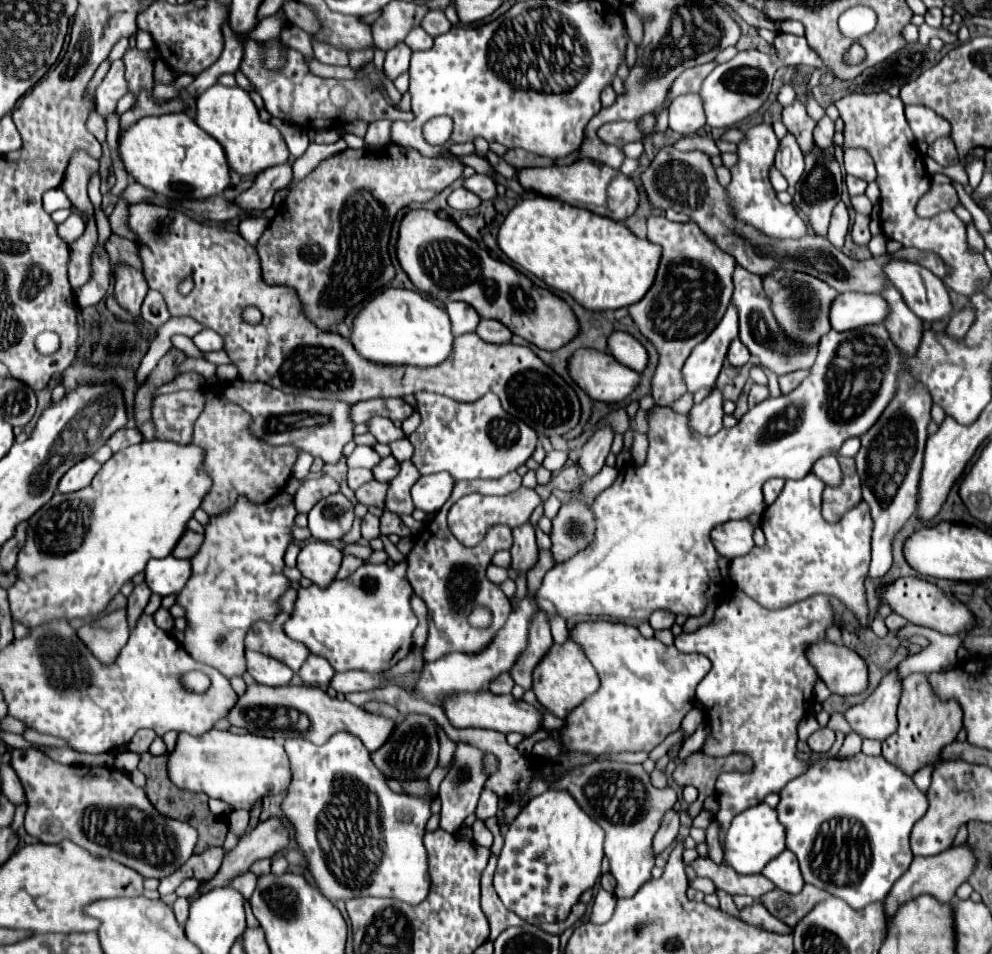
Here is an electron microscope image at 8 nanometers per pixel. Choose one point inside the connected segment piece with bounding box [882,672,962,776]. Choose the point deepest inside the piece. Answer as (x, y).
(926, 723)

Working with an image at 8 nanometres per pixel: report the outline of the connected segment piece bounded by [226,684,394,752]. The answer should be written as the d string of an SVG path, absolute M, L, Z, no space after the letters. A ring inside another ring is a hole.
M250 684L246 692L238 696L236 704L228 710L226 720L232 726L246 728L252 734L268 736L274 740L286 740L306 732L306 738L314 744L324 744L332 732L346 730L356 734L368 752L376 752L384 740L388 740L388 732L392 732L392 720L384 720L382 716L372 716L362 708L350 704L348 700L330 698L322 688L312 684L286 684L286 686L264 686L264 684Z

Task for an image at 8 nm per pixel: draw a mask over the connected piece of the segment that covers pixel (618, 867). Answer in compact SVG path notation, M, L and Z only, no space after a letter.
M592 762L580 768L574 768L552 784L552 788L564 788L572 792L580 808L588 812L606 832L604 852L610 862L610 874L616 878L616 898L632 898L640 884L648 882L650 870L654 868L652 860L652 838L658 832L664 814L676 804L678 794L672 786L656 788L652 786L650 774L642 764L624 764L624 762Z

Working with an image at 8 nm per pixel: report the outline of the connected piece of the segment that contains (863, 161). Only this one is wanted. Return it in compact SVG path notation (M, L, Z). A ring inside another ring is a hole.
M844 150L844 168L848 174L862 178L866 182L872 182L876 178L876 168L872 164L872 158L864 150Z

